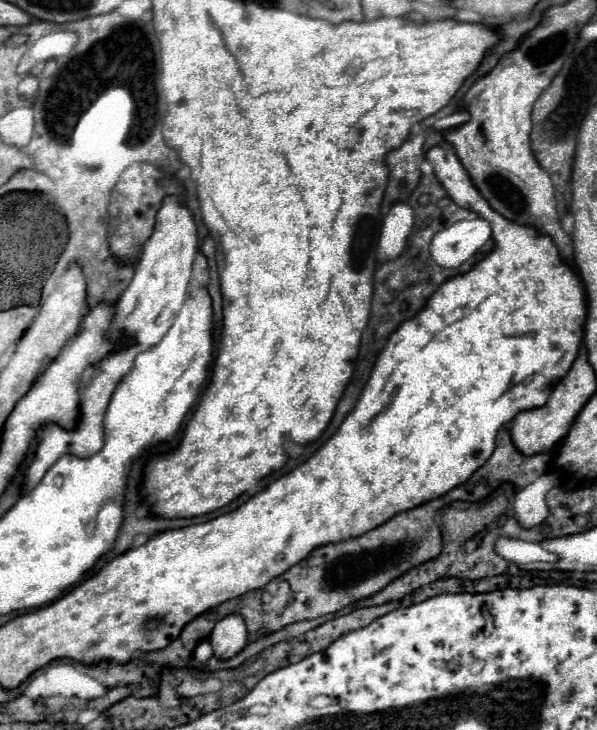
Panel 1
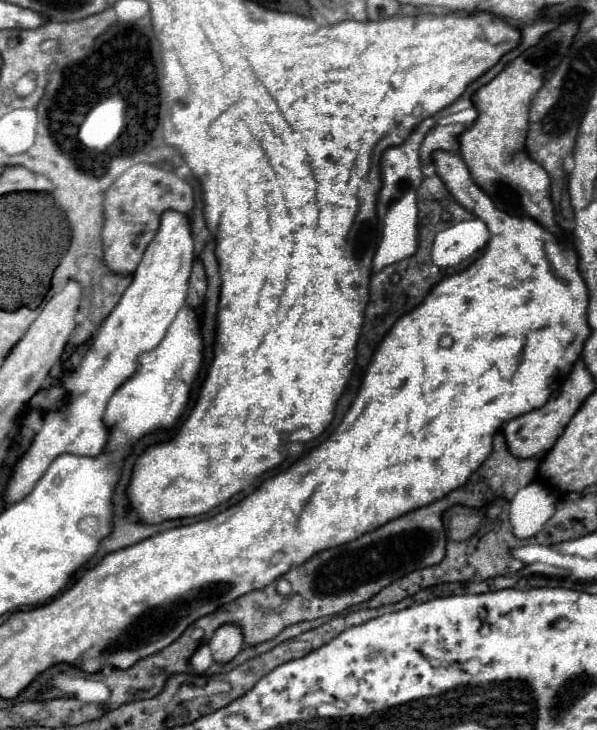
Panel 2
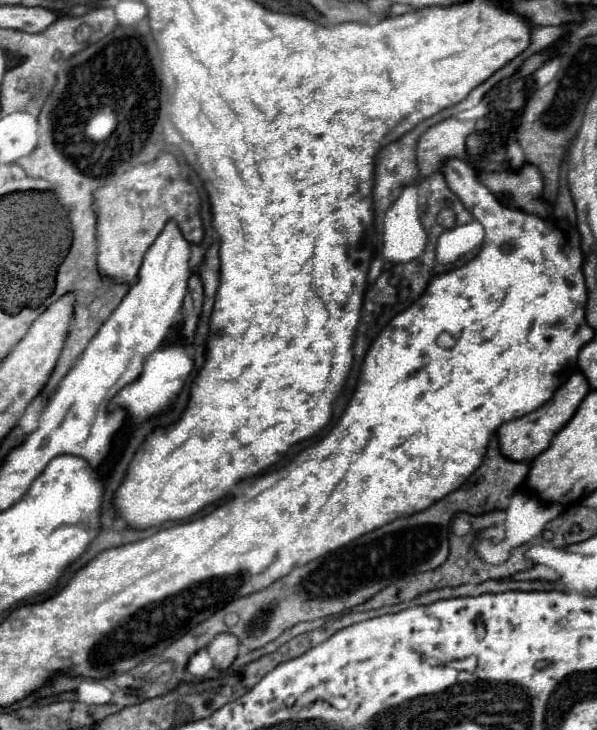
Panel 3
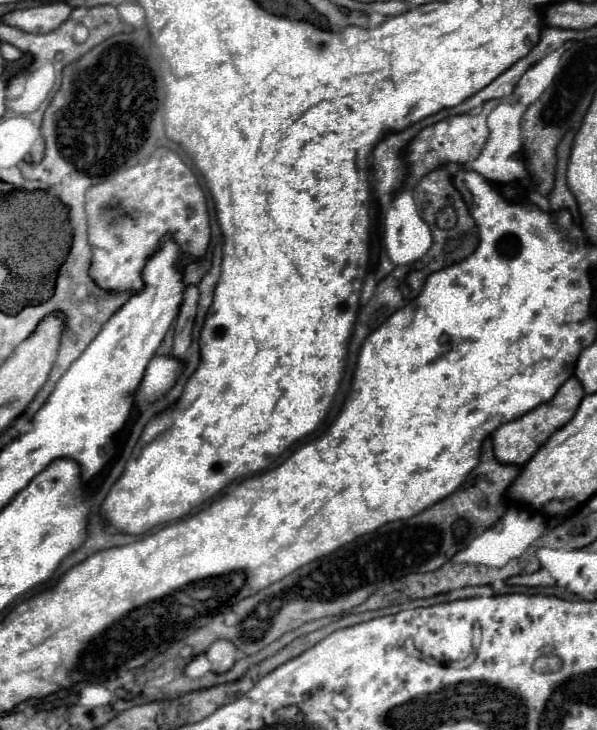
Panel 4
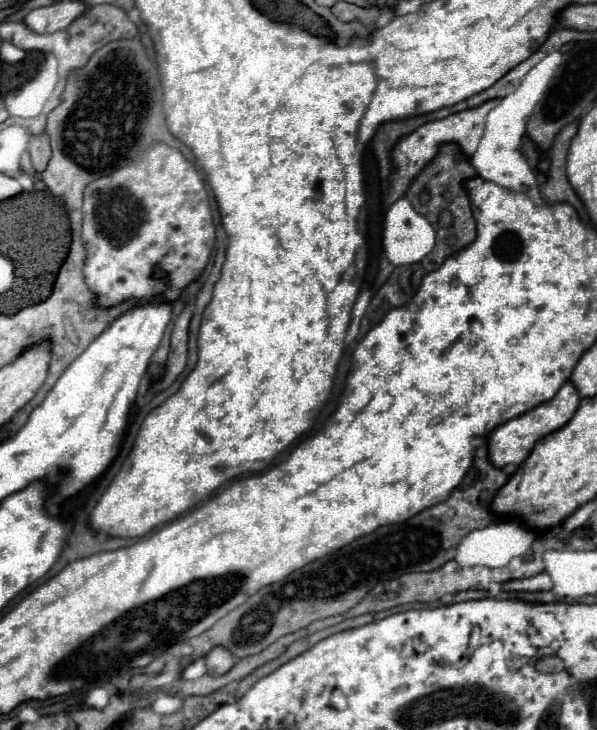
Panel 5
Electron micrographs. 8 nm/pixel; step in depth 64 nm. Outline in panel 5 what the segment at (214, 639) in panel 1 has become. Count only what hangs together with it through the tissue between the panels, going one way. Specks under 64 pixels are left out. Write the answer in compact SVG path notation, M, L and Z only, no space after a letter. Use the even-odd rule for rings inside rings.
M224 646L212 648L204 658L208 664L208 674L212 674L212 676L222 676L236 664L236 656L232 652L228 652Z

